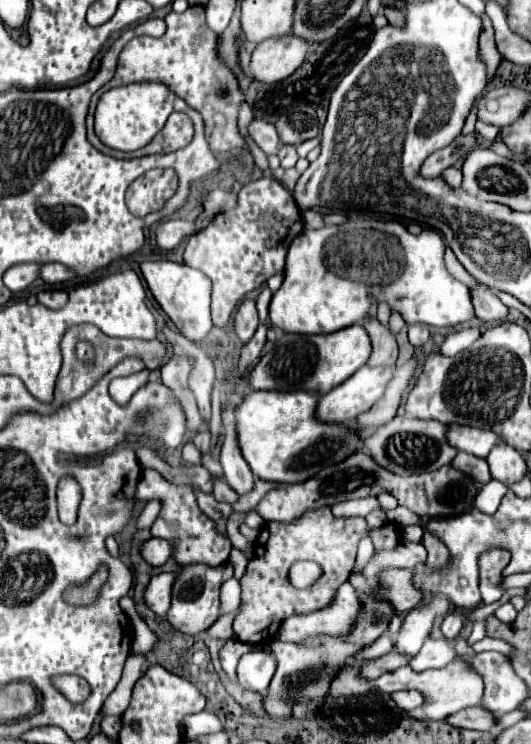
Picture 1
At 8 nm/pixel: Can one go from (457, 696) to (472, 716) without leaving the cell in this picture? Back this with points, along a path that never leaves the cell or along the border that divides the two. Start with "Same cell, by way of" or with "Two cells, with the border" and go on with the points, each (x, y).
Two cells, with the border (444, 720), (448, 718), (449, 715), (455, 714), (457, 711), (460, 710), (465, 710), (467, 707), (481, 706)

